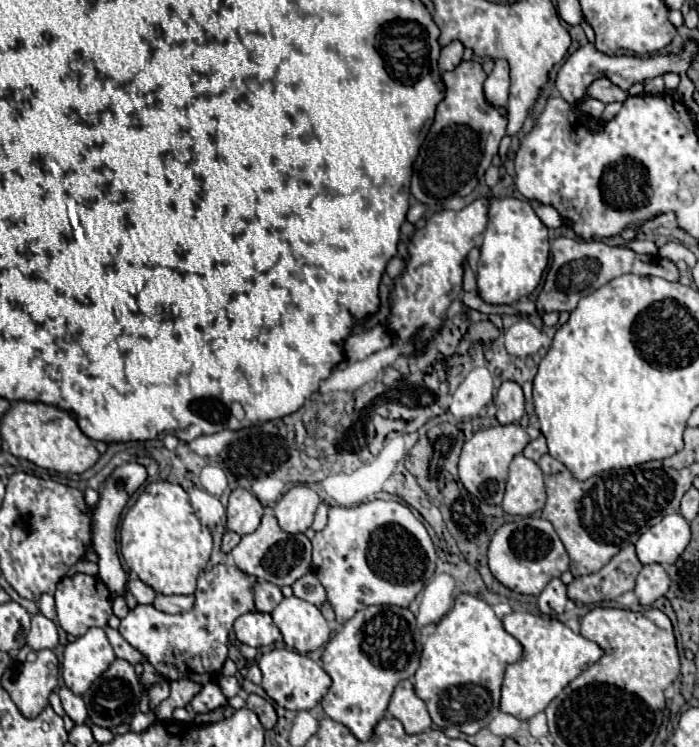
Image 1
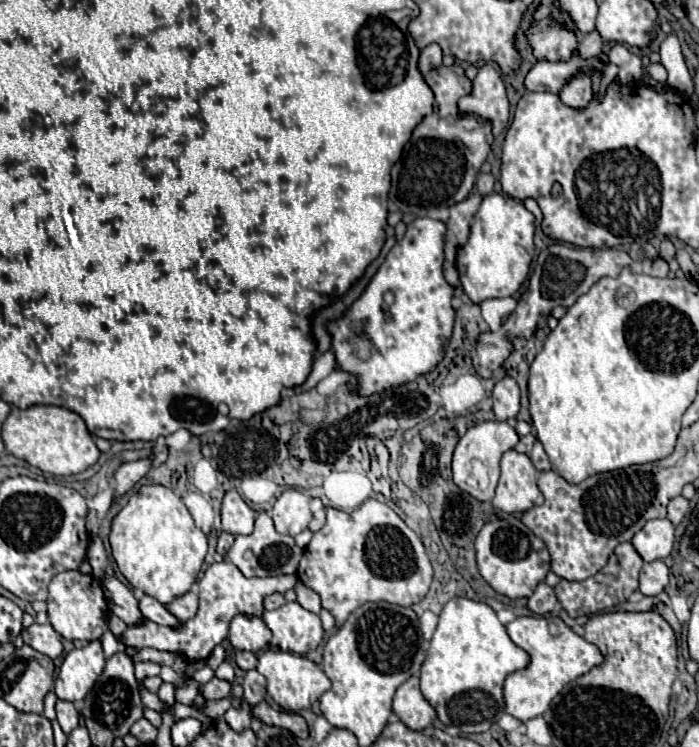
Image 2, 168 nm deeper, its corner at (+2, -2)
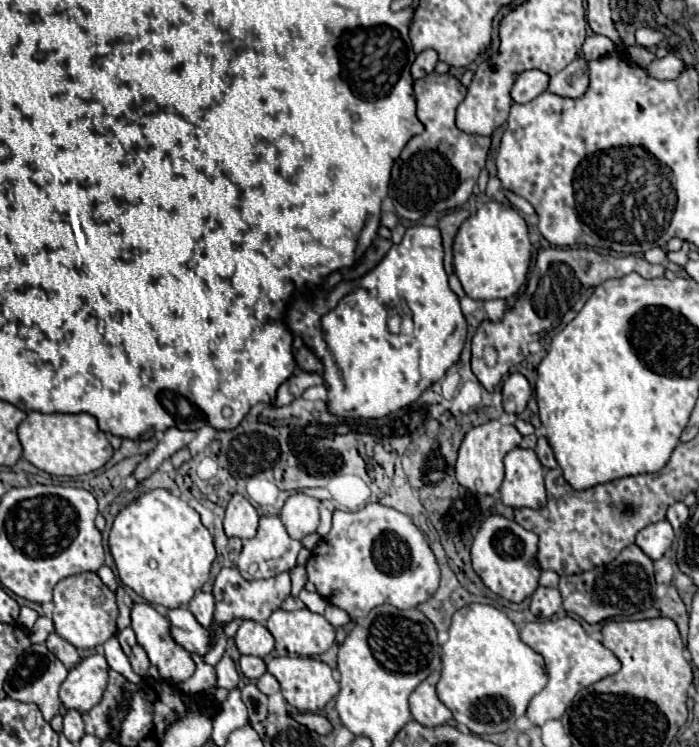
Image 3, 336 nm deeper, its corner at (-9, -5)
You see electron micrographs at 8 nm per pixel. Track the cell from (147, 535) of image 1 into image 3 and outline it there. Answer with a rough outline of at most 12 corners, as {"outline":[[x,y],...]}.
{"outline":[[168,490],[122,508],[108,546],[122,584],[186,608],[212,536]]}

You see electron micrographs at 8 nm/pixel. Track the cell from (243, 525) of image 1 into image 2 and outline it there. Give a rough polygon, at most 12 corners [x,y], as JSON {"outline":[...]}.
{"outline":[[237,491],[223,497],[223,531],[253,533],[255,511]]}

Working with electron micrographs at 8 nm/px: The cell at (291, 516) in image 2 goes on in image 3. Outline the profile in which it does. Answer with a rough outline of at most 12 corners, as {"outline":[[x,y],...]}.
{"outline":[[292,494],[280,512],[296,540],[316,532],[320,500]]}

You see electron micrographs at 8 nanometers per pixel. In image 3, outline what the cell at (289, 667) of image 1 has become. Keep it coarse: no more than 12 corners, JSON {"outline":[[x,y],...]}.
{"outline":[[274,656],[268,672],[300,712],[336,694],[332,668],[318,658]]}

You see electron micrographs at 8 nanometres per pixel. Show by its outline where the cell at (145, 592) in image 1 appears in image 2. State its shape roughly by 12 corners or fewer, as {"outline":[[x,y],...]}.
{"outline":[[143,595],[139,609],[143,617],[159,625],[179,621],[155,597]]}

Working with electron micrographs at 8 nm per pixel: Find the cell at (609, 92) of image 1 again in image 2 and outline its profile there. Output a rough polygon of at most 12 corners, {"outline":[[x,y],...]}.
{"outline":[[579,73],[559,93],[573,109],[583,109],[593,99],[591,77]]}

